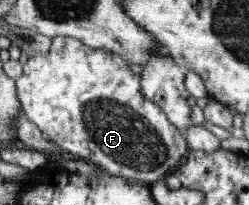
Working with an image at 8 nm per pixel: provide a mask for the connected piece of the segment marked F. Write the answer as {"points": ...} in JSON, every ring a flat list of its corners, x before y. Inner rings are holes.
{"points":[[54,37,51,42,49,53,46,56,29,57,26,64,23,65,23,74,16,80,17,95,22,106,22,110,26,113,26,118,30,120,50,141,56,143,62,151,70,152,74,158,84,159,93,163,97,168,104,169,107,173,115,177,124,177,134,179,136,181,144,181,152,186,156,181,164,179,166,172,174,166,180,164,180,158,186,156,190,151,185,134,182,130,173,126,166,118,166,113,162,107,153,100,147,99,141,93,141,76,134,73,128,64,123,61,118,54,110,53,102,49,93,49,86,46,74,37]]}

